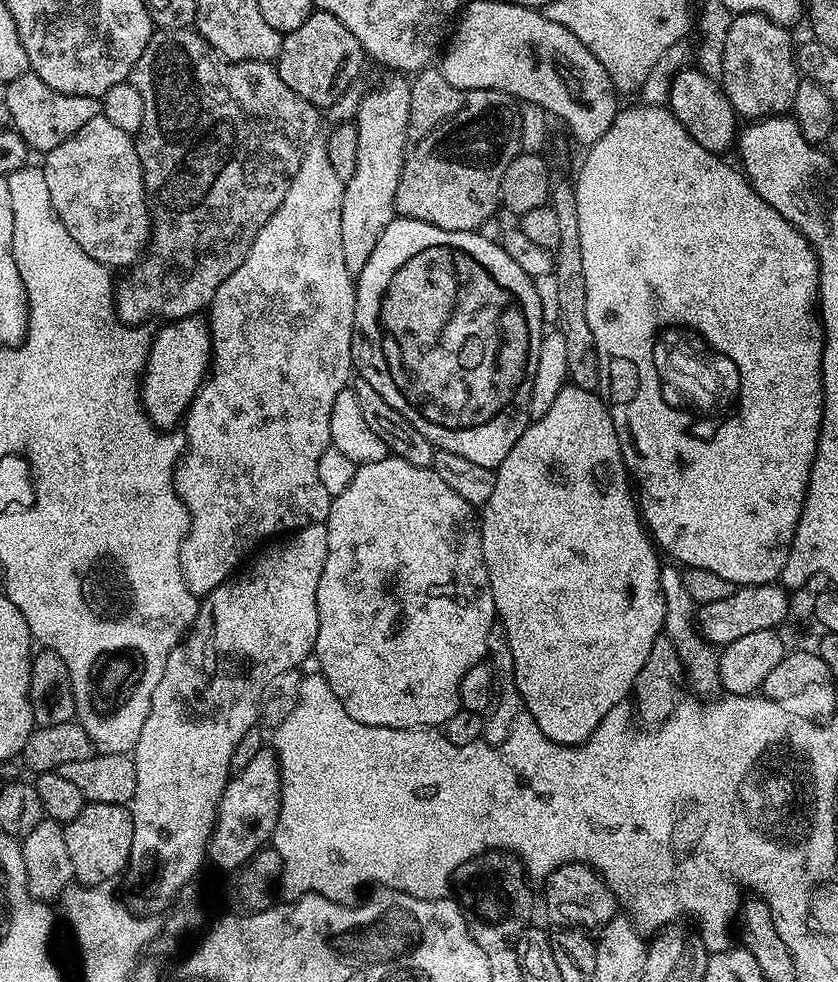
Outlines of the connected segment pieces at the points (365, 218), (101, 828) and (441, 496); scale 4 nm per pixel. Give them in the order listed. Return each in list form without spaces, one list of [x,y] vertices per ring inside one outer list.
[[[392,74],[388,84],[359,97],[360,105],[354,117],[358,130],[358,167],[354,170],[354,178],[344,185],[342,198],[342,258],[346,262],[346,270],[359,274],[362,266],[366,266],[374,246],[378,246],[378,238],[382,238],[382,230],[397,215],[396,191],[404,165],[404,147],[408,141],[408,119],[410,118],[411,83],[403,75]]]
[[[110,802],[85,803],[82,814],[64,825],[66,834],[66,851],[70,854],[70,866],[75,883],[85,884],[87,888],[107,885],[116,875],[123,873],[128,866],[128,859],[134,846],[134,818],[131,807]]]
[[[389,454],[382,462],[370,462],[357,467],[354,482],[332,497],[328,515],[328,541],[326,542],[326,566],[322,566],[322,578],[318,578],[318,638],[314,660],[320,663],[319,675],[326,678],[330,690],[342,702],[346,714],[366,726],[383,728],[436,728],[459,712],[460,683],[462,674],[470,666],[481,663],[488,656],[488,635],[498,617],[492,587],[488,581],[486,562],[482,554],[482,538],[477,509],[466,498],[461,498],[431,468],[414,466],[402,458]]]

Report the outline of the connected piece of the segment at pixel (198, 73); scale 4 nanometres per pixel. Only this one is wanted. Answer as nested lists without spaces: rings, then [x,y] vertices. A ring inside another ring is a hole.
[[[161,28],[153,31],[146,50],[142,50],[142,58],[138,58],[138,62],[132,67],[130,82],[136,87],[138,94],[142,94],[142,106],[146,106],[142,126],[139,132],[135,133],[134,139],[140,165],[144,171],[144,197],[148,199],[148,216],[152,220],[152,234],[146,251],[135,264],[131,265],[130,270],[121,275],[125,275],[121,280],[119,277],[115,281],[114,287],[116,317],[123,324],[140,326],[148,322],[151,316],[165,316],[163,318],[165,321],[175,322],[187,316],[203,313],[211,305],[218,286],[222,286],[222,282],[226,282],[226,278],[230,278],[230,274],[234,274],[234,270],[242,266],[258,230],[262,230],[262,226],[270,222],[274,210],[282,206],[282,198],[286,198],[286,190],[290,190],[290,182],[294,178],[292,168],[264,168],[264,152],[260,152],[260,148],[264,148],[264,108],[268,108],[268,112],[276,112],[276,116],[284,120],[284,128],[288,128],[288,108],[292,108],[292,120],[300,120],[300,116],[296,116],[300,108],[296,108],[296,100],[292,100],[294,90],[290,90],[290,86],[286,86],[286,82],[282,82],[282,78],[277,74],[275,63],[267,60],[229,62],[221,58],[201,38],[199,32],[192,28],[175,28],[174,30]]]

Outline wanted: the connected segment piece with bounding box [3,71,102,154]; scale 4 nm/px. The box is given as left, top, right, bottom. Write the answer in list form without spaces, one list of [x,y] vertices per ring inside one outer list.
[[[31,71],[14,78],[3,89],[3,92],[4,108],[8,111],[9,118],[12,119],[11,127],[28,143],[28,147],[33,153],[47,154],[50,150],[54,150],[54,146],[62,146],[62,142],[66,142],[66,138],[78,134],[78,130],[82,130],[82,126],[86,126],[86,122],[91,122],[92,119],[102,115],[101,97],[62,94],[58,90],[46,86],[46,82],[42,82],[42,78],[38,78]]]

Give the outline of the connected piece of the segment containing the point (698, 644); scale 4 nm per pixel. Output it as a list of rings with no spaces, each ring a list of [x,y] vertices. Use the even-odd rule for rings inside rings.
[[[668,562],[660,569],[660,585],[664,599],[663,635],[670,638],[676,647],[678,658],[686,673],[687,683],[704,698],[712,698],[721,691],[720,686],[720,652],[709,644],[696,629],[697,602],[690,596],[683,582],[683,571],[675,563]],[[716,692],[716,693],[715,693]],[[704,695],[704,696],[703,696]]]

